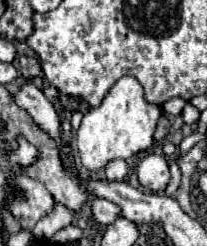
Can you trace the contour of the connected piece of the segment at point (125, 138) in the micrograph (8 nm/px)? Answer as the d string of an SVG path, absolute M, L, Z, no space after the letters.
M133 76L119 78L109 88L101 104L97 108L91 108L83 116L81 126L75 132L75 144L79 150L81 164L87 170L95 172L101 170L109 160L117 160L117 158L127 160L137 152L147 150L153 144L153 132L159 116L161 116L161 106L145 100L143 86L139 84L139 80L135 80Z

